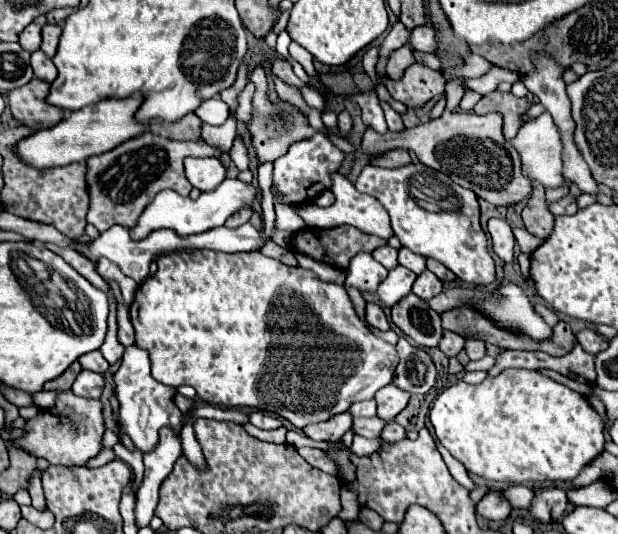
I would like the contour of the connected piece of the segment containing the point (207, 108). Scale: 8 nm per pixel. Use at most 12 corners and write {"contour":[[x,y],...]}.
{"contour":[[215,97],[201,103],[197,113],[219,127],[229,117],[229,105]]}

